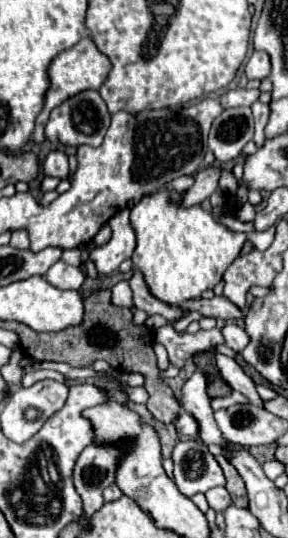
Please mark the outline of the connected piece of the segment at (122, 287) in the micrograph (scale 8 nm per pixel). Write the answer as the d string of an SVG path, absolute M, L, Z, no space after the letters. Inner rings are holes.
M119 281L113 287L113 303L119 305L119 307L133 309L133 293L131 293L131 287L129 287L127 281Z

